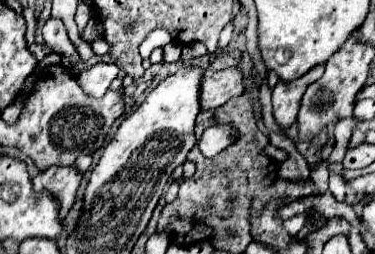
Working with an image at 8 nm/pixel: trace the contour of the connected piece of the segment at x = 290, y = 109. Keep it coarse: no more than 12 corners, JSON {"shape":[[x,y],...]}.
{"shape":[[324,65],[310,69],[290,85],[278,81],[272,115],[282,131],[298,119],[306,87],[318,81]]}

